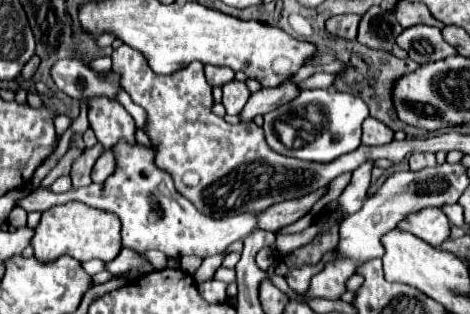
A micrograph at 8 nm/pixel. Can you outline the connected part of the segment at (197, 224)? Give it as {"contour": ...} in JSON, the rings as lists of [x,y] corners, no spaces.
{"contour":[[[120,142],[112,148],[116,152],[118,168],[116,172],[102,184],[92,184],[86,188],[72,188],[64,194],[56,194],[50,188],[36,188],[26,196],[16,200],[16,206],[24,208],[26,212],[32,210],[48,210],[56,204],[66,204],[70,200],[84,202],[92,208],[114,212],[122,222],[122,244],[136,252],[144,250],[162,250],[168,256],[188,256],[196,254],[200,258],[224,252],[232,242],[242,240],[248,232],[256,226],[256,214],[240,214],[240,216],[226,216],[226,218],[210,218],[204,216],[180,196],[172,184],[172,178],[162,172],[154,164],[154,150],[144,148],[140,144],[126,144]]]}

